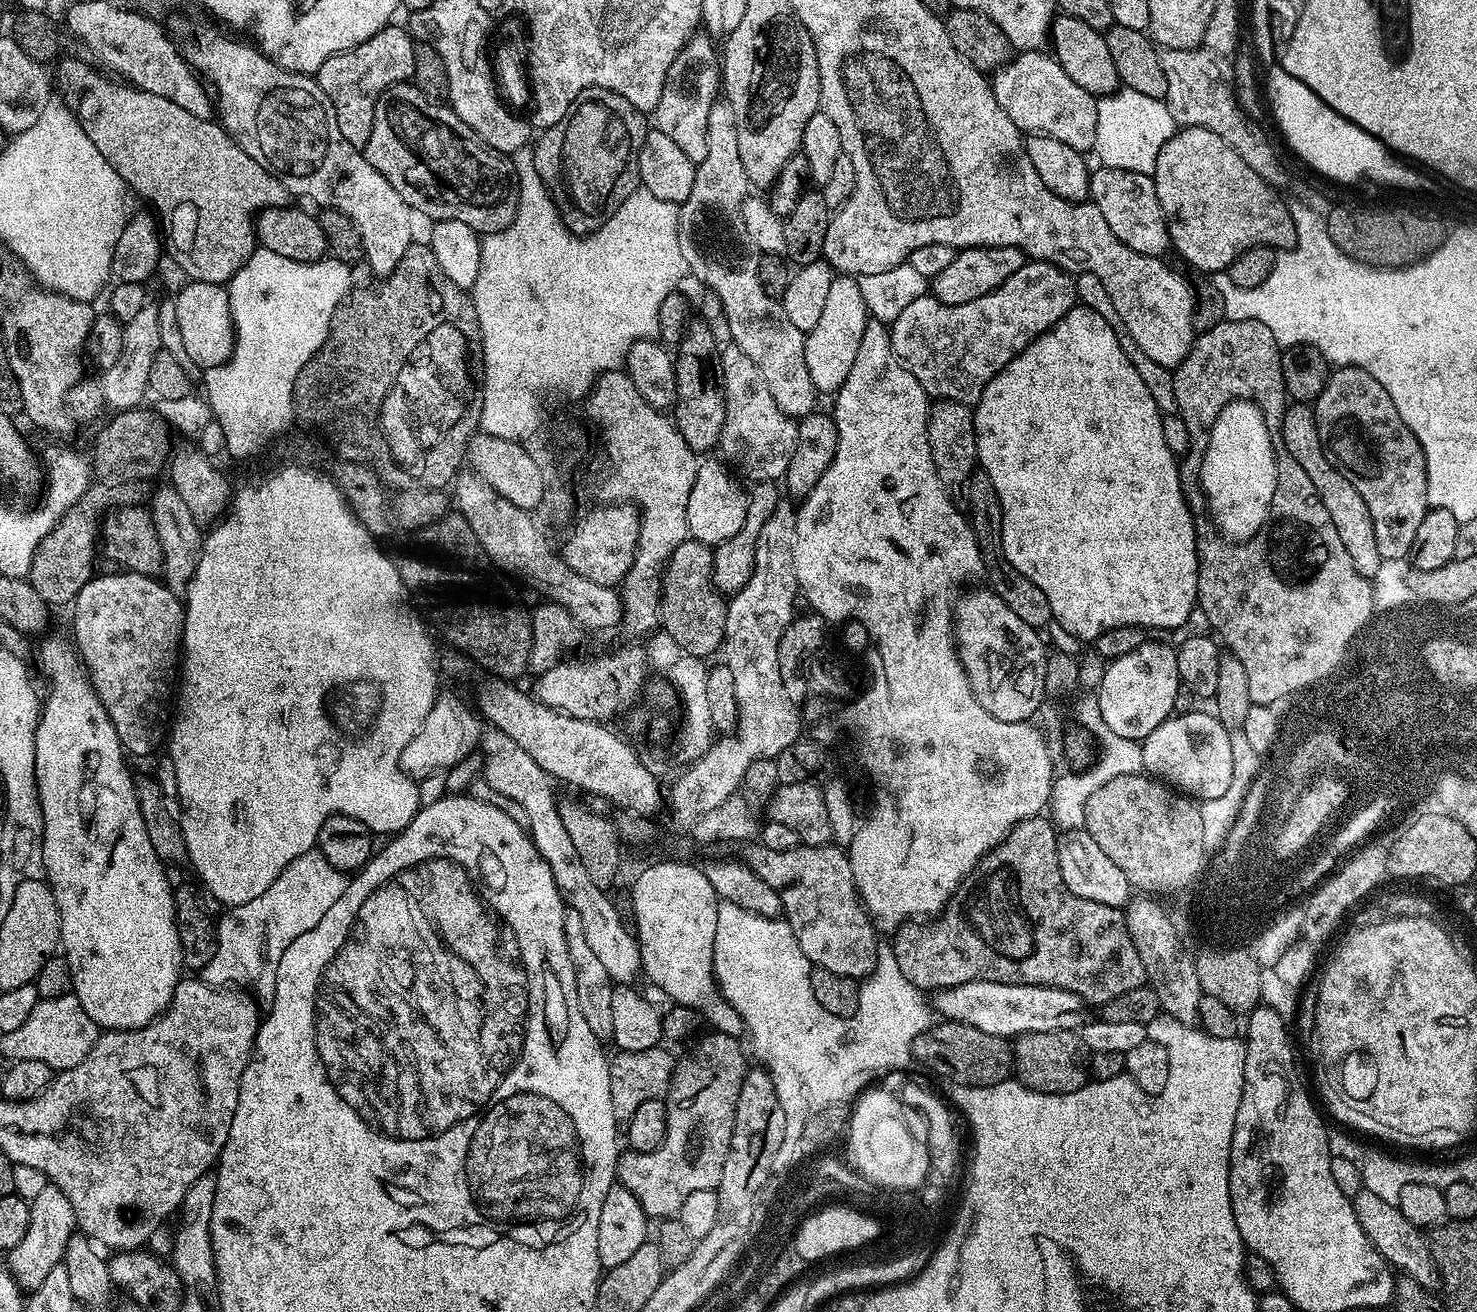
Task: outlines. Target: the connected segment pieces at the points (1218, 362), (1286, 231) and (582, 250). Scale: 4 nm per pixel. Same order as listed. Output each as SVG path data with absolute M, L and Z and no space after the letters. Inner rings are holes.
M1219 320L1205 327L1204 332L1195 337L1192 349L1184 361L1172 372L1176 409L1184 420L1189 434L1189 450L1178 462L1179 484L1183 496L1200 496L1200 500L1190 500L1187 506L1191 511L1195 526L1195 552L1200 550L1200 536L1208 532L1204 524L1208 523L1210 509L1207 495L1200 485L1200 463L1203 462L1208 444L1208 435L1217 416L1227 404L1236 400L1249 400L1263 414L1265 431L1272 436L1279 435L1282 417L1288 405L1288 395L1282 378L1280 353L1282 351L1275 338L1269 332L1258 330L1251 320ZM1196 488L1196 492L1188 492Z
M1186 127L1177 130L1170 140L1162 146L1161 153L1158 154L1154 179L1158 190L1158 202L1162 206L1164 217L1168 220L1169 225L1176 226L1179 220L1184 220L1184 256L1194 267L1201 268L1204 271L1201 273L1215 274L1225 271L1233 258L1238 254L1242 254L1246 248L1257 248L1260 244L1266 244L1269 248L1279 249L1284 236L1291 237L1293 235L1292 213L1287 207L1284 209L1284 200L1280 197L1281 193L1262 178L1258 178L1258 174L1254 174L1254 170L1250 170L1250 166L1246 166L1246 162L1242 162L1240 155L1230 146L1226 146L1226 142L1222 142L1222 138L1218 138L1218 134L1210 134L1210 130Z
M525 146L515 153L514 163L516 174L520 177L520 205L516 211L514 222L506 226L501 232L489 232L480 242L480 269L474 286L470 289L472 305L478 318L480 327L480 346L487 348L510 348L510 350L524 350L524 388L542 386L549 383L554 386L567 386L567 388L582 388L586 391L592 388L597 377L604 372L623 369L625 367L628 352L634 346L634 342L655 337L658 333L658 306L662 306L662 298L666 294L677 291L681 287L680 279L686 276L684 259L682 258L682 246L678 246L678 218L680 209L670 202L662 202L662 198L654 198L654 194L637 190L614 210L614 214L596 232L589 232L587 236L577 236L571 232L552 201L552 193L542 182L538 170L532 161L532 148Z

